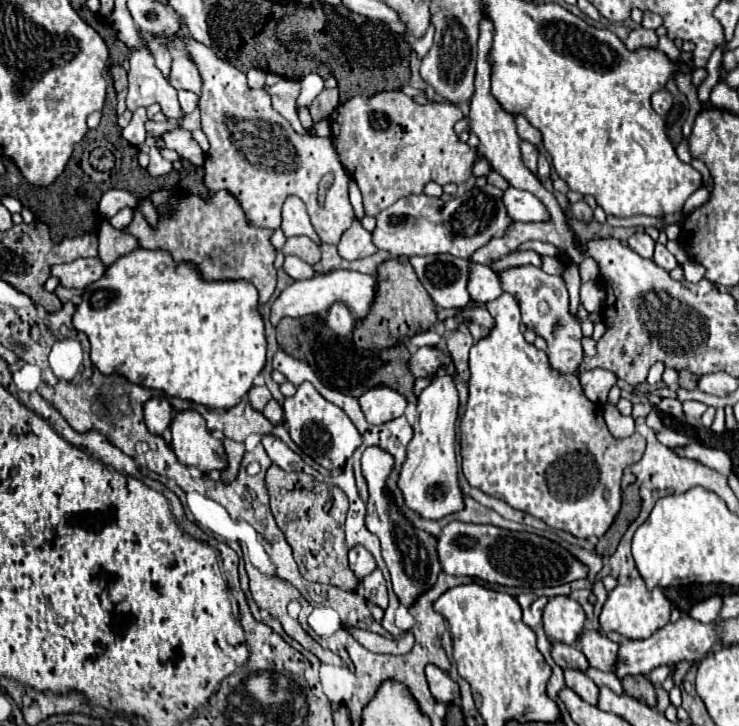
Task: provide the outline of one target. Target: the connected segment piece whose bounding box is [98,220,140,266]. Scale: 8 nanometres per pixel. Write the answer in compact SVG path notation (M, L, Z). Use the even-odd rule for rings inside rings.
M108 220L102 222L102 240L100 240L100 248L98 248L98 258L106 266L116 262L120 256L130 254L138 246L140 244L138 244L138 240L134 236L130 236L124 230L116 230Z

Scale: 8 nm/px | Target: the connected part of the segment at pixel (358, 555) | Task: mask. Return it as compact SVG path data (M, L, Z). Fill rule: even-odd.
M354 546L350 550L350 570L356 574L358 580L362 580L364 576L368 576L370 572L376 570L376 562L364 546Z

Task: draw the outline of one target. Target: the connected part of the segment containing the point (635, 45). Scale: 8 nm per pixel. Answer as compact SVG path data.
M636 28L630 32L628 40L626 40L626 48L628 50L638 50L638 48L656 48L658 44L658 36L654 30L646 30L646 28Z

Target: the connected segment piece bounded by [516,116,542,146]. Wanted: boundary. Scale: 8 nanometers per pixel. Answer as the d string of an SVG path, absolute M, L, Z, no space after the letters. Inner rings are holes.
M516 116L516 126L518 126L518 136L522 140L528 140L534 146L538 146L542 142L542 134L538 132L538 128L534 128L524 116Z

